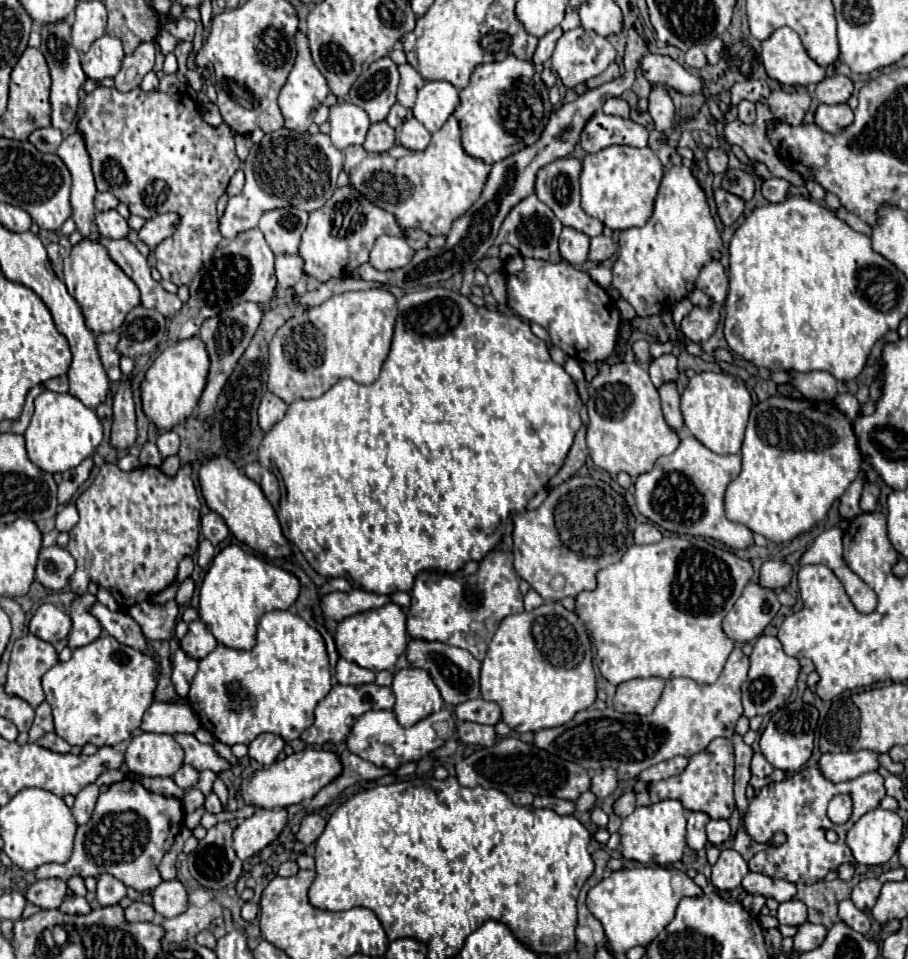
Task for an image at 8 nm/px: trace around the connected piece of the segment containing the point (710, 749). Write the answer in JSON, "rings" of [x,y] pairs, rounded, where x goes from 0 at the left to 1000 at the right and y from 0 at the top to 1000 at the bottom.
{"rings":[[[787,770],[776,782],[763,786],[759,790],[757,801],[728,815],[715,818],[717,836],[728,836],[735,832],[748,834],[757,845],[763,847],[776,847],[783,853],[803,853],[809,845],[807,834],[807,778],[803,770]]]}

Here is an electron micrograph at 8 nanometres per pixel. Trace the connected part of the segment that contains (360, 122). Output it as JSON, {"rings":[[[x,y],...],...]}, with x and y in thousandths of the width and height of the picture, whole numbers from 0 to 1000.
{"rings":[[[371,106],[369,111],[365,111],[362,127],[365,127],[362,142],[369,154],[373,154],[376,158],[387,150],[400,150],[402,140],[409,131],[404,117],[384,106]]]}

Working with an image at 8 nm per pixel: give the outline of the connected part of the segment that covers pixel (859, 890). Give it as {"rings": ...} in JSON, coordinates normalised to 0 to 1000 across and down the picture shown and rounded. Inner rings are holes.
{"rings":[[[957,916],[957,918],[948,918],[942,926],[939,926],[939,943],[950,949],[957,951],[959,945],[964,945],[966,936],[968,936],[968,928],[970,928],[970,920],[966,916]]]}

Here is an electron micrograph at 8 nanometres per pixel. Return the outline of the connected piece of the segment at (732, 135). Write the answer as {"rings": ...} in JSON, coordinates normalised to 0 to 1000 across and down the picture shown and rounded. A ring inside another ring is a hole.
{"rings":[[[838,108],[834,117],[834,125],[829,129],[818,129],[816,125],[807,125],[805,129],[798,131],[801,148],[816,152],[827,167],[840,169],[854,186],[862,186],[873,194],[884,194],[887,188],[876,177],[865,173],[854,161],[849,148],[845,148],[845,127],[854,127],[854,121],[845,111]]]}

